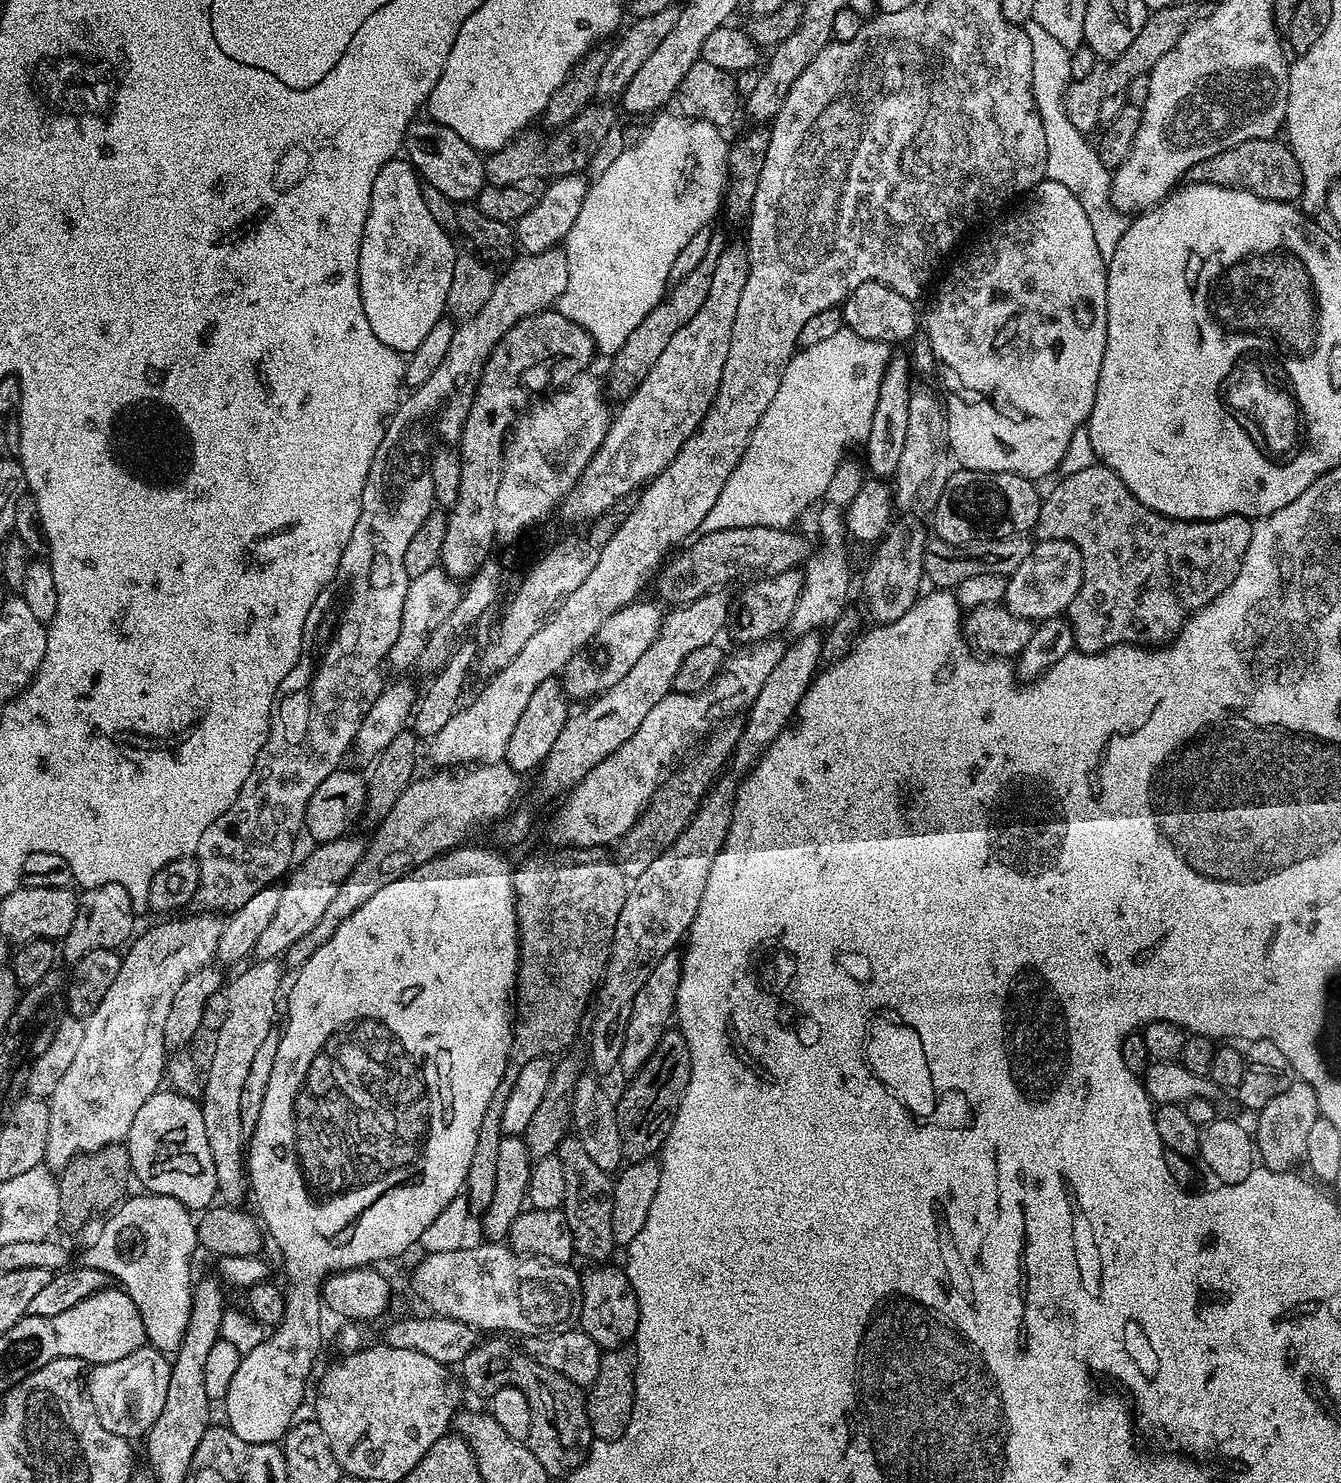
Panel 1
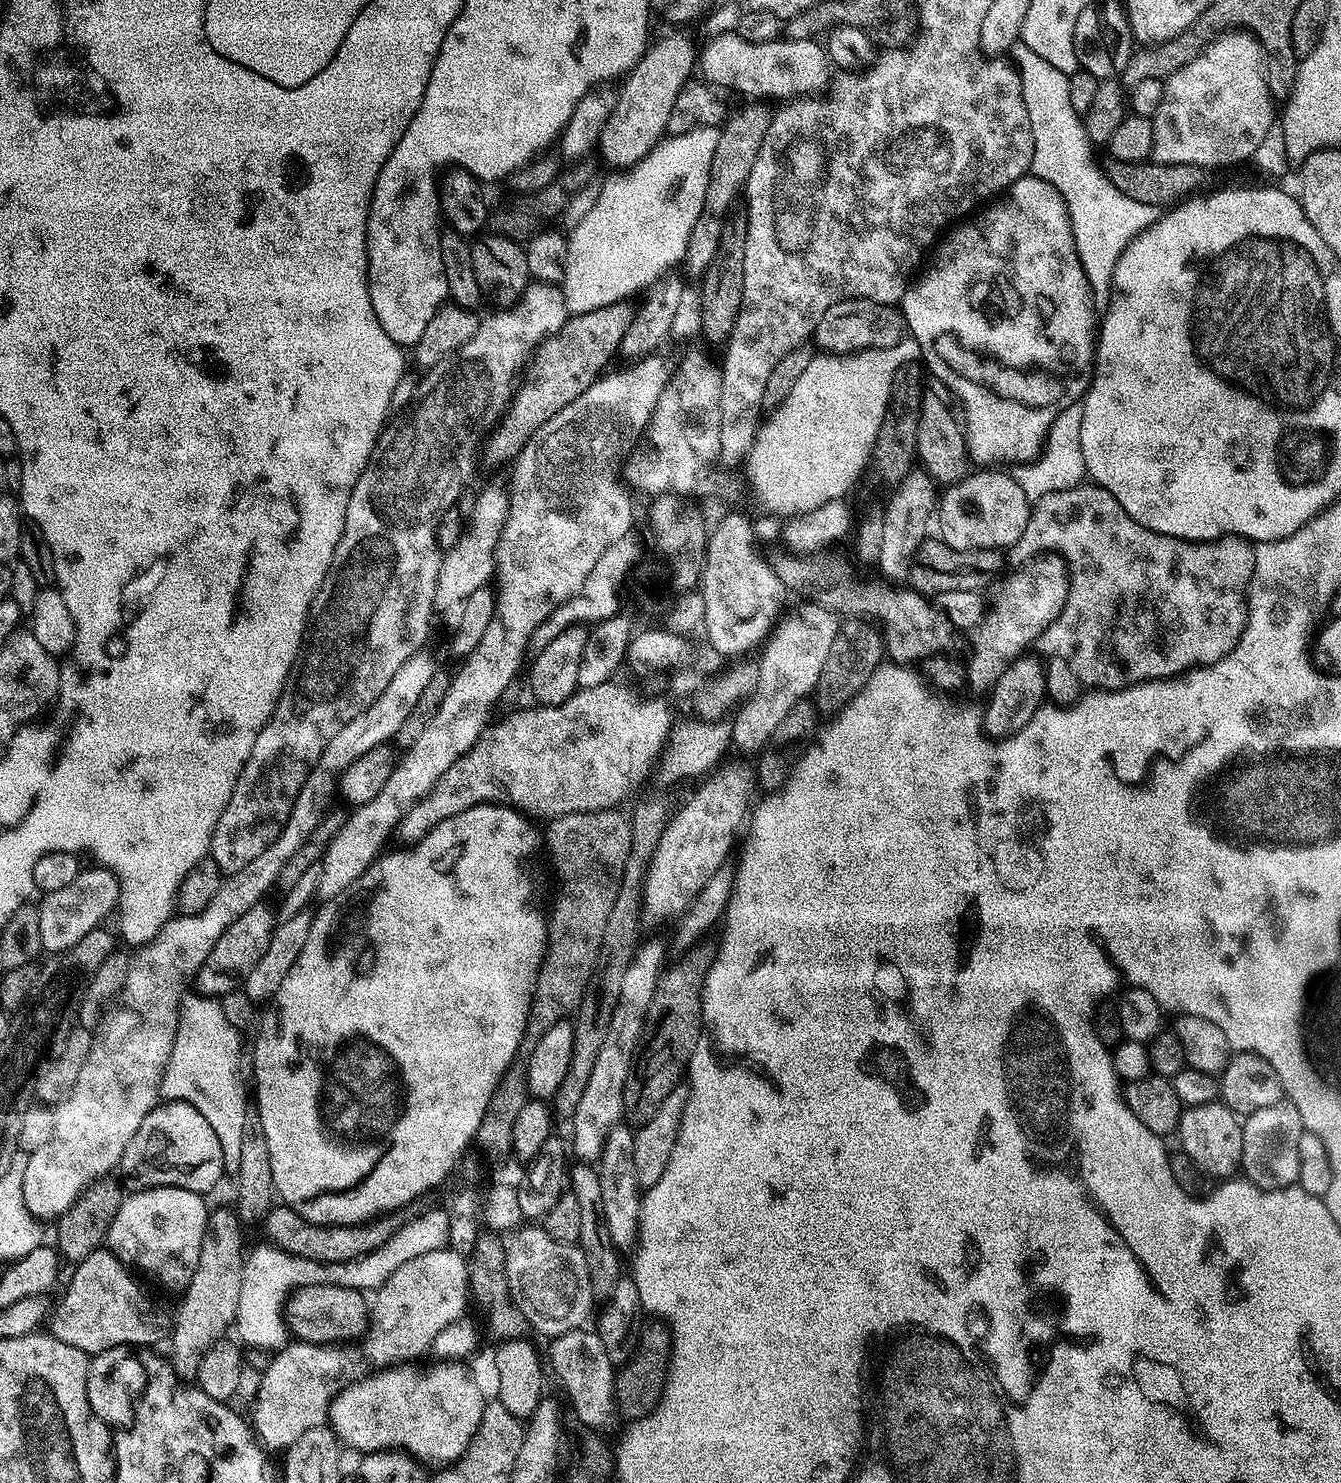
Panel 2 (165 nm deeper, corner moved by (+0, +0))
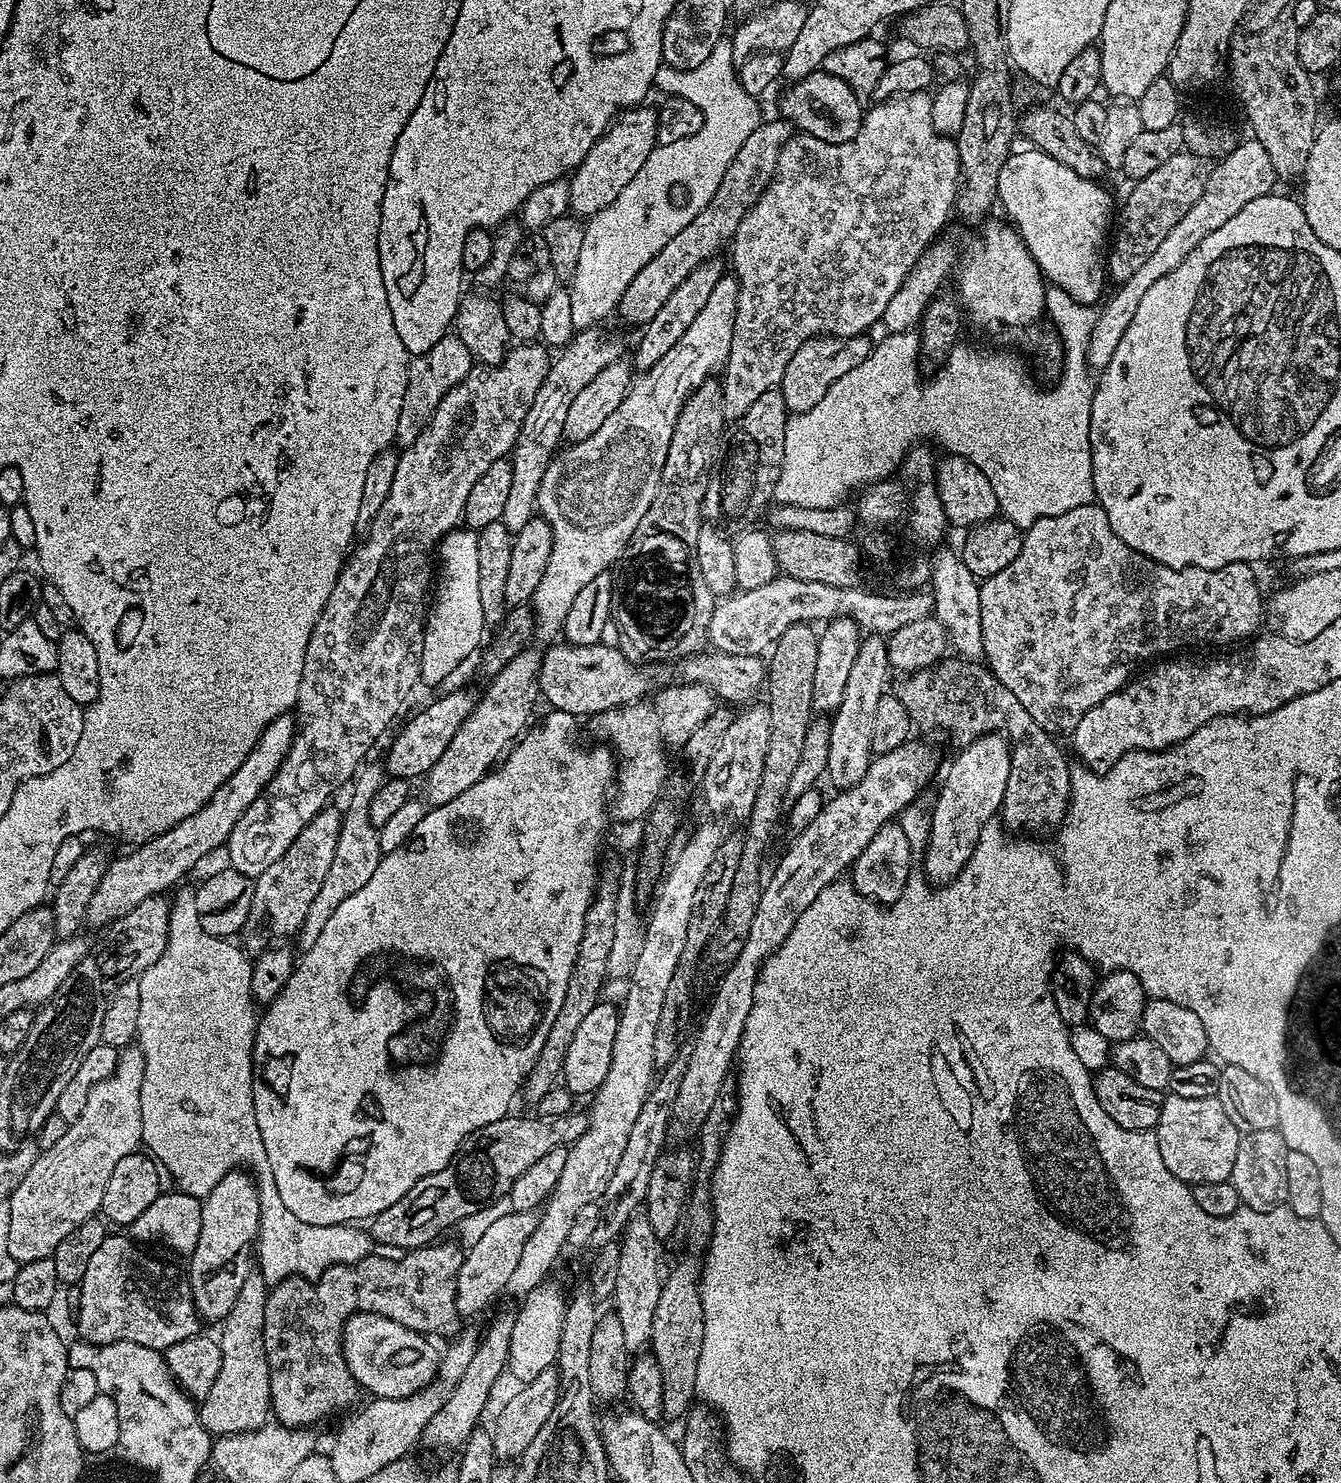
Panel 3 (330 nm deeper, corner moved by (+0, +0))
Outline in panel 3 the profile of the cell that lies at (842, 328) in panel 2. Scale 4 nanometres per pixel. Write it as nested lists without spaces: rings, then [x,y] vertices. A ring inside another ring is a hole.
[[[867,335],[859,336],[811,336],[798,350],[794,350],[794,358],[786,366],[786,374],[780,379],[779,390],[784,395],[784,401],[789,413],[795,414],[810,410],[810,406],[818,406],[822,394],[830,390],[830,386],[842,374],[854,370],[872,354],[873,341],[868,341]]]

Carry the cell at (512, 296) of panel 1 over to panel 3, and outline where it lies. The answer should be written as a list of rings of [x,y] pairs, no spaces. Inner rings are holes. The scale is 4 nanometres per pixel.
[[[522,342],[509,349],[507,355],[504,356],[502,363],[497,365],[475,365],[471,372],[467,374],[466,378],[460,383],[456,384],[452,389],[442,398],[440,405],[436,407],[434,414],[431,416],[426,427],[423,428],[422,433],[415,439],[408,448],[403,449],[396,462],[395,476],[392,479],[390,492],[386,496],[382,504],[382,508],[378,510],[378,514],[372,519],[368,525],[367,536],[364,544],[351,551],[341,568],[338,579],[336,579],[335,587],[345,587],[346,590],[353,592],[352,600],[348,600],[348,608],[352,608],[349,613],[347,623],[349,626],[349,639],[354,645],[362,646],[372,640],[372,636],[376,636],[376,632],[380,632],[380,624],[384,624],[384,616],[388,616],[388,608],[392,608],[392,604],[426,604],[428,596],[428,588],[430,580],[434,578],[434,553],[437,546],[442,541],[444,535],[451,532],[459,525],[463,517],[464,508],[468,494],[472,490],[472,486],[496,459],[507,457],[513,446],[516,444],[517,435],[521,430],[521,424],[525,420],[526,414],[529,412],[530,406],[533,404],[534,395],[537,390],[541,388],[542,382],[548,373],[551,364],[549,351],[539,343],[536,342]]]

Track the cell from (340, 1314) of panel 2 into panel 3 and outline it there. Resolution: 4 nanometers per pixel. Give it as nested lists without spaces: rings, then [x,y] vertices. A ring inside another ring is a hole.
[[[355,1312],[344,1323],[344,1357],[346,1366],[350,1366],[350,1374],[356,1379],[357,1385],[364,1388],[373,1397],[381,1400],[401,1400],[407,1396],[413,1396],[415,1392],[421,1392],[427,1388],[438,1376],[438,1348],[427,1335],[410,1330],[390,1318],[382,1318],[382,1314],[373,1312]]]

